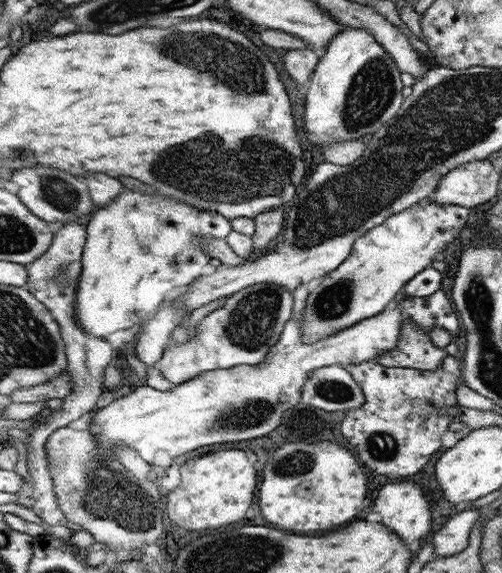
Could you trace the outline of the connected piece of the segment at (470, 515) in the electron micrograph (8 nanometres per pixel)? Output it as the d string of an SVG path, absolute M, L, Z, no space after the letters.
M470 509L451 517L433 535L435 557L452 556L461 553L471 541L471 527L476 525L481 513Z

